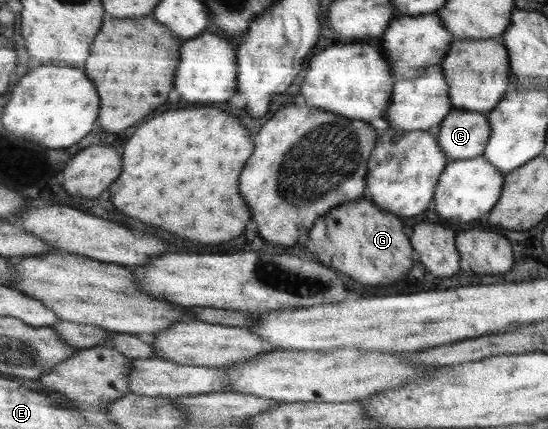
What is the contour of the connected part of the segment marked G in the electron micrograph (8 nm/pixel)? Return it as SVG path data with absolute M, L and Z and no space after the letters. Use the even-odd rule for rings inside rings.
M367 198L341 204L335 210L329 210L327 214L323 214L323 218L319 218L315 226L311 227L307 248L319 258L321 264L331 266L333 270L339 270L361 284L383 284L383 286L401 280L411 270L413 256L416 257L413 247L409 244L409 238L403 234L401 220L395 214L381 210L371 199Z

